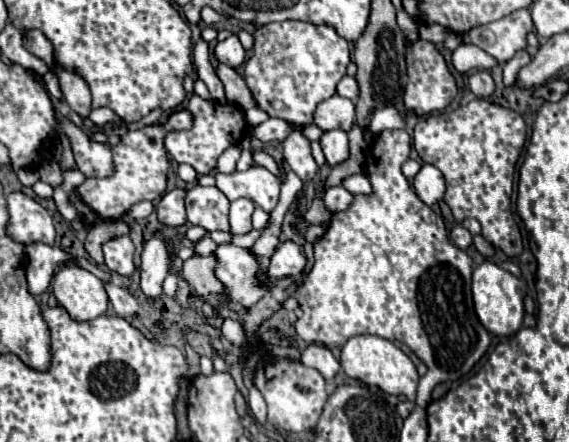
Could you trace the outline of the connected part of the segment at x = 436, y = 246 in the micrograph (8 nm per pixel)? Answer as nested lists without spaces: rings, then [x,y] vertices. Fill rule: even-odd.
[[[381,132],[366,154],[365,174],[373,184],[373,196],[357,194],[349,210],[337,212],[331,218],[327,232],[315,242],[315,264],[305,276],[303,286],[295,290],[295,300],[305,316],[295,320],[295,334],[301,340],[315,342],[327,348],[341,348],[349,338],[373,334],[391,342],[407,344],[429,368],[431,380],[419,382],[417,406],[427,406],[431,390],[441,382],[465,378],[481,360],[491,344],[489,332],[479,322],[473,296],[471,274],[473,260],[466,251],[449,242],[443,218],[423,204],[413,186],[401,172],[401,164],[409,158],[412,137],[407,132]]]

